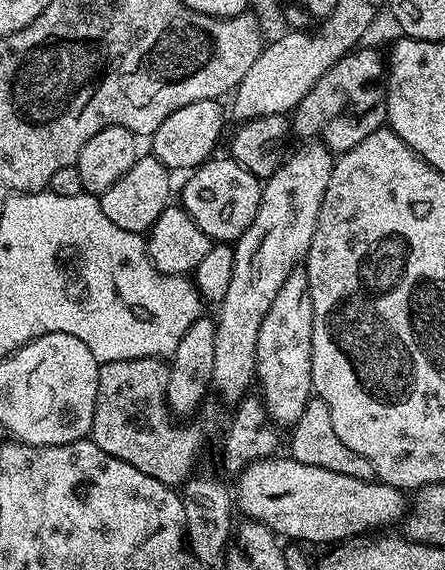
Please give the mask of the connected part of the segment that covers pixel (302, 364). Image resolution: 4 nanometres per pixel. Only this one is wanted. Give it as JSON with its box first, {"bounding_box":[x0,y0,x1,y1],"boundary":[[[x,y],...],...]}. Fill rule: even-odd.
{"bounding_box":[254,269,314,428],"boundary":[[[305,269],[294,270],[288,276],[288,280],[284,280],[284,288],[276,292],[276,300],[272,300],[272,308],[268,308],[264,316],[264,324],[260,324],[260,336],[256,336],[254,378],[256,386],[258,384],[262,389],[260,401],[266,407],[266,415],[271,422],[282,428],[293,427],[294,422],[300,420],[300,412],[304,412],[314,388],[312,384],[312,296]]]}

